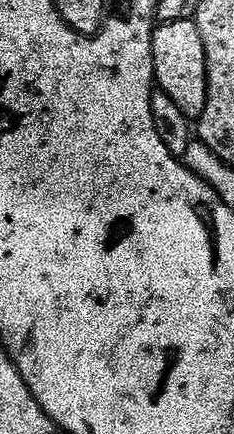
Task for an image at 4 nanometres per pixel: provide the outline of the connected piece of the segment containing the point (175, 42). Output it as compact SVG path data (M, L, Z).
M190 18L159 23L152 38L152 58L157 87L168 94L176 106L180 106L180 114L184 114L191 122L197 122L204 114L204 106L208 102L206 55L197 23Z

